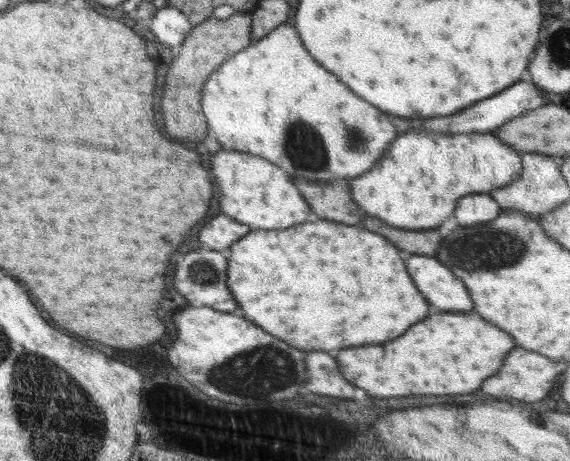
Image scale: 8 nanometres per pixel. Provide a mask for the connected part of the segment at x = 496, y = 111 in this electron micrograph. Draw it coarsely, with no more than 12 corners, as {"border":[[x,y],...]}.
{"border":[[533,81],[517,82],[453,116],[391,118],[397,134],[496,130],[547,105]]}

